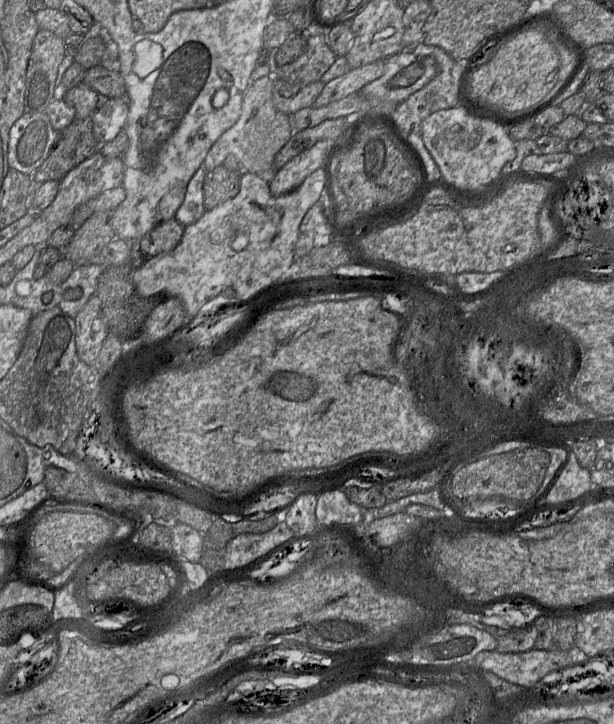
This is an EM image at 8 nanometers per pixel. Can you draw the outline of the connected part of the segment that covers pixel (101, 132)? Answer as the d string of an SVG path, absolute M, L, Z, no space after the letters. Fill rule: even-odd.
M126 98L109 99L95 110L90 119L95 139L100 146L111 142L124 130L128 113L129 106Z

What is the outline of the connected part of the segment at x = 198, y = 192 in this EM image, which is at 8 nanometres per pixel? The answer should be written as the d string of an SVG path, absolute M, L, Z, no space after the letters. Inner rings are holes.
M200 167L188 183L185 198L175 213L175 219L183 226L197 222L205 213L203 184L206 170Z

